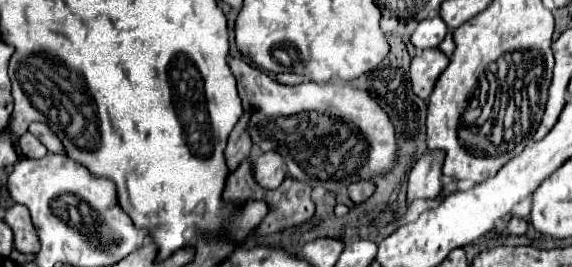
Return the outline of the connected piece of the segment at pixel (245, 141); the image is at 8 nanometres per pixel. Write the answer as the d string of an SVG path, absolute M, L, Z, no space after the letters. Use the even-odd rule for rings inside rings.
M244 112L244 116L238 120L238 124L234 126L232 134L228 136L228 144L226 144L226 166L228 166L228 174L232 174L238 164L242 164L242 160L246 160L250 156L250 136L246 134L244 126L248 120L248 112Z

